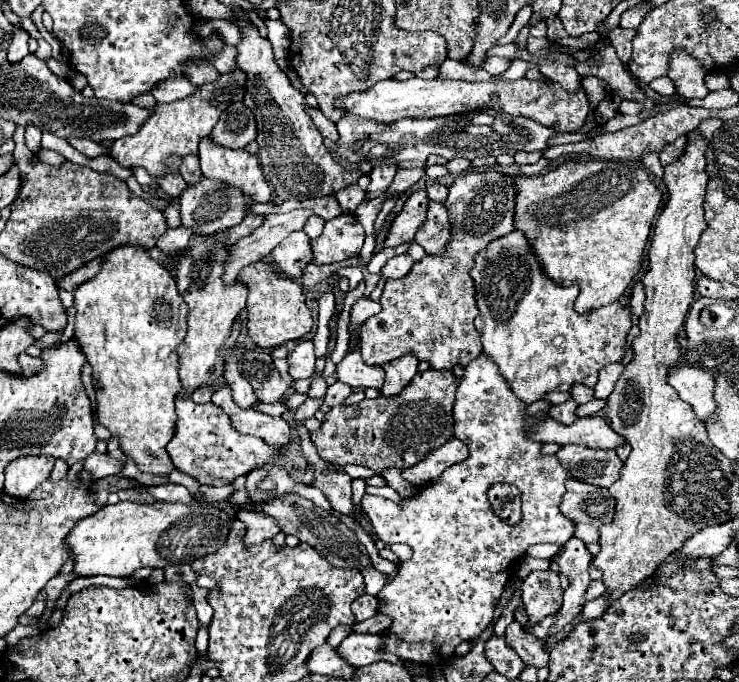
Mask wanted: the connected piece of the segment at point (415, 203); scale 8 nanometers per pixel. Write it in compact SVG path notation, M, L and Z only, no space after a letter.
M415 189L405 199L403 209L395 215L389 233L385 237L385 247L397 247L405 241L413 241L413 235L417 233L417 227L425 221L425 203L427 193L423 189Z

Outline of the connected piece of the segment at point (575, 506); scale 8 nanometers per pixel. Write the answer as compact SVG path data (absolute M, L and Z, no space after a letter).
M565 479L565 495L561 499L561 513L573 521L575 535L585 543L599 541L599 527L611 523L615 517L615 499L605 487L581 483L577 479Z

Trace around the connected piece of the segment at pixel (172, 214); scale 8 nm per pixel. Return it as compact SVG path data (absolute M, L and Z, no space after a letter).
M177 199L171 203L169 209L163 211L163 215L165 215L169 227L179 227L179 225L181 225L181 221L179 221L179 207L177 207Z

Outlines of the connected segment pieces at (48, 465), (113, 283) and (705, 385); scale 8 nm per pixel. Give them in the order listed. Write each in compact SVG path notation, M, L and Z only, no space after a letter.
M19 457L5 469L5 491L17 499L27 497L33 489L37 489L53 469L51 457Z
M117 247L117 251L111 251L105 255L105 259L107 261L97 277L83 283L73 293L77 309L75 335L93 367L93 381L99 383L95 389L95 419L111 433L111 437L119 439L119 447L125 455L135 459L139 471L167 477L175 467L165 445L175 433L175 399L181 391L179 357L175 347L185 337L187 307L177 293L173 275L165 267L157 265L157 261L147 257L141 247Z
M677 367L669 375L669 385L693 407L697 419L707 421L717 411L717 403L713 399L715 379L711 373L697 367Z

